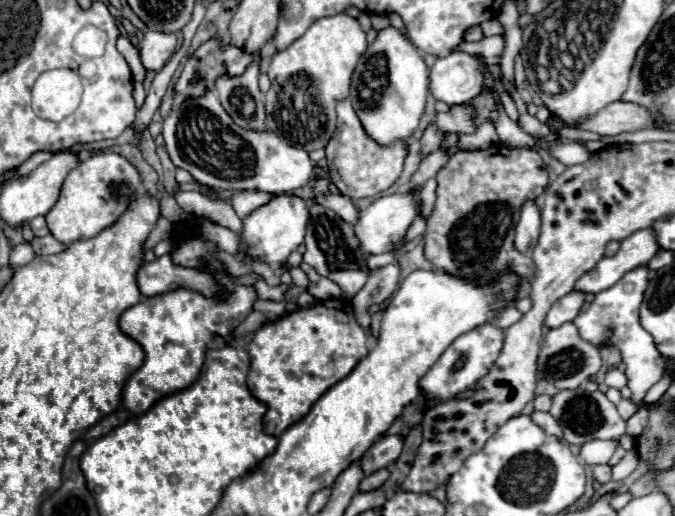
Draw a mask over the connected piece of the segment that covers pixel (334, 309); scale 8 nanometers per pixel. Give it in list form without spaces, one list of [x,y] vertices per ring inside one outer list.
[[[340,298],[298,308],[276,322],[264,324],[248,344],[248,388],[254,398],[268,406],[264,414],[264,432],[280,438],[288,426],[302,420],[312,404],[330,386],[348,376],[368,354],[366,344],[368,332],[358,326],[352,304]]]

